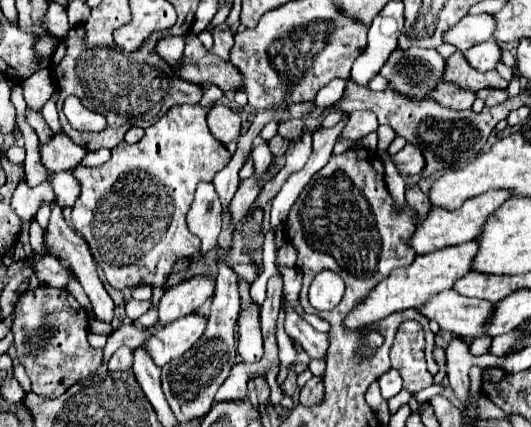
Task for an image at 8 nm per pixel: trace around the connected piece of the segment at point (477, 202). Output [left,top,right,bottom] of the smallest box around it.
[408,190,510,254]

